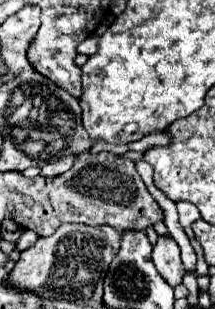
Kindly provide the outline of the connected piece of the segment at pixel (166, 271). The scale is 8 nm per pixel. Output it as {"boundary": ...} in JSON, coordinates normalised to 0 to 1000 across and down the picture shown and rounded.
{"boundary":[[[744,764],[716,809],[707,809],[707,848],[726,861],[726,874],[744,880],[744,893],[800,926],[819,932],[828,919],[847,919],[856,900],[856,861],[837,841],[837,803],[809,783],[800,764]]]}

